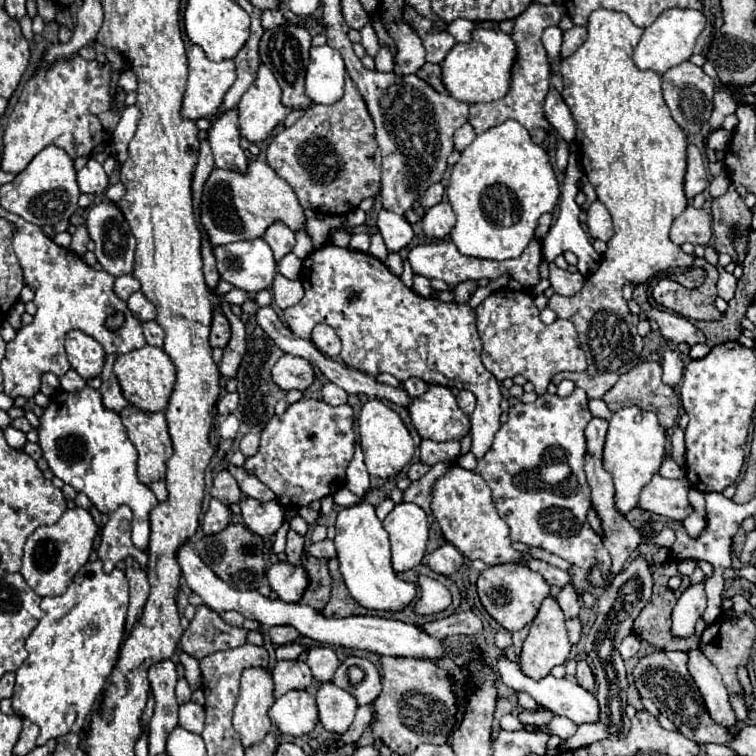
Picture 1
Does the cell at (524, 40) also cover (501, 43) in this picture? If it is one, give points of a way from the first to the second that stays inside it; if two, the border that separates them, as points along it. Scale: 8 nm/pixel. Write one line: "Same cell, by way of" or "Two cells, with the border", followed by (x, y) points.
Two cells, with the border (470, 105), (500, 100), (509, 91), (511, 66), (514, 59), (516, 59), (515, 43), (510, 36)

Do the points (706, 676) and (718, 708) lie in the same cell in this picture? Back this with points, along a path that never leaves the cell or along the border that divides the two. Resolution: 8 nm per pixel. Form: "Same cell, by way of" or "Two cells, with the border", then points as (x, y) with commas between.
Same cell, by way of (712, 693)

